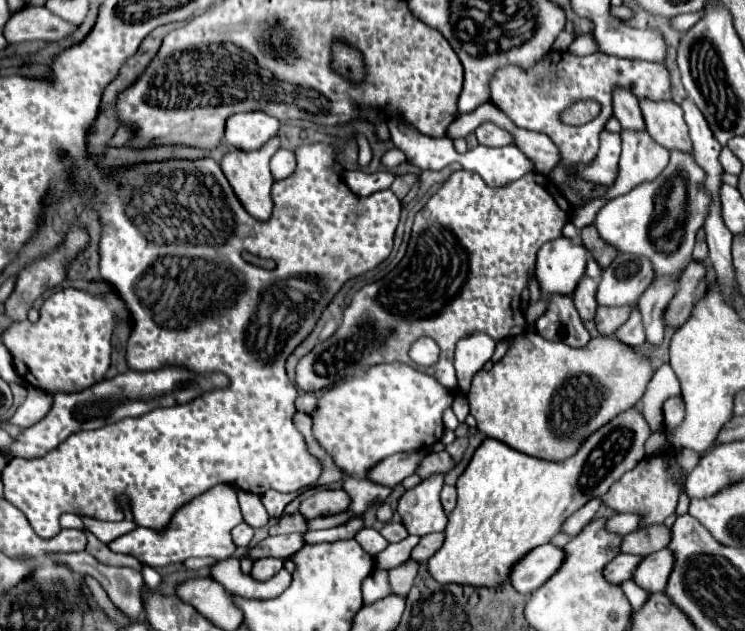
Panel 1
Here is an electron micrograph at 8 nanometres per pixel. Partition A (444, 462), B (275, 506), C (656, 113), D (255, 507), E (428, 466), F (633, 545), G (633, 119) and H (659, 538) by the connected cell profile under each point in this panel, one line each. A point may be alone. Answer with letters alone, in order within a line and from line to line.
A E
B
C
D
F H
G

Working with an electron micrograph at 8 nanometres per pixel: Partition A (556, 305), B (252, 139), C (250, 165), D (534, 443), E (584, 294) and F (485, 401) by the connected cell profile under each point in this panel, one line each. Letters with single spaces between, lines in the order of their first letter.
A
B
C
D F
E

